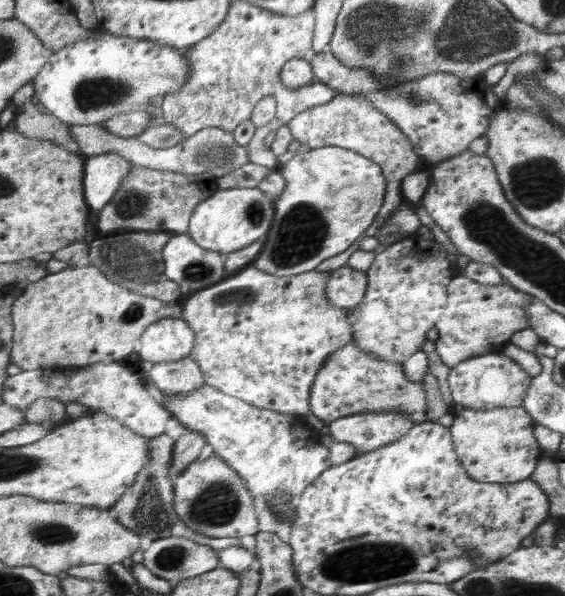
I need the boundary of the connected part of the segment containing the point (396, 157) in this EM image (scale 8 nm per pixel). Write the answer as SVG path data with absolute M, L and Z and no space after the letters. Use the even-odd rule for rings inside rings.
M335 91L335 96L325 104L313 106L292 118L287 124L293 138L299 141L301 146L307 146L309 150L318 149L322 146L337 146L344 149L354 150L365 158L370 158L381 167L383 176L386 178L386 193L383 204L376 214L376 219L366 228L366 231L347 250L337 256L328 258L317 266L319 271L335 271L346 264L347 259L353 252L359 250L359 244L363 238L375 238L380 228L390 220L390 216L402 204L403 198L400 192L400 182L410 174L421 170L421 158L415 154L409 139L400 128L386 115L379 112L371 103L358 99L353 95Z

